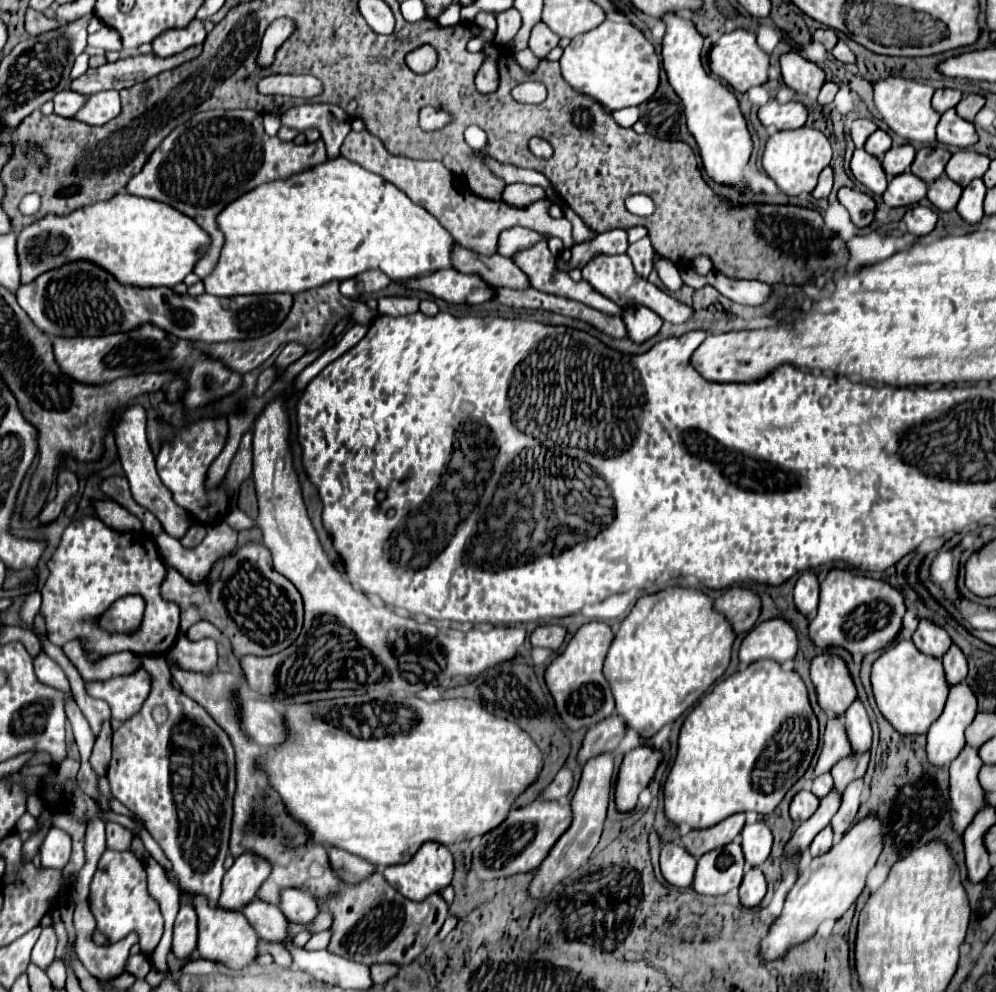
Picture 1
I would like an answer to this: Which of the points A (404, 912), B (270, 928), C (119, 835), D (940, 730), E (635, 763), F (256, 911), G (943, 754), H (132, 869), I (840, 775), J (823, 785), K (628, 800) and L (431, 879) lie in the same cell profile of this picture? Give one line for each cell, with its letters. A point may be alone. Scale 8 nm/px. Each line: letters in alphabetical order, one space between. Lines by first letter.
A
B F
C
D G
E K
H
I
J
L

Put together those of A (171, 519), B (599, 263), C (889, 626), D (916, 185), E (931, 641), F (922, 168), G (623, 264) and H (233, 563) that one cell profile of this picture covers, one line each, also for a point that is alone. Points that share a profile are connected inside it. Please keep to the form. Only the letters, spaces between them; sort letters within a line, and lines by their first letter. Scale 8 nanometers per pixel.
A
B G
C
D
E
F
H

